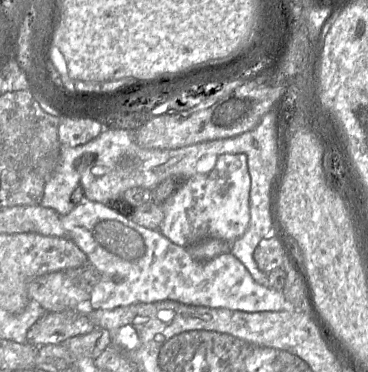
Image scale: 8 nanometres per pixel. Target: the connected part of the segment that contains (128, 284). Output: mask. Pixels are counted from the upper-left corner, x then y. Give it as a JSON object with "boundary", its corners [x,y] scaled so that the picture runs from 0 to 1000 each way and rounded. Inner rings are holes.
{"boundary":[[[234,530],[190,573],[166,581],[182,637],[231,680],[239,707],[272,737],[269,755],[245,780],[239,831],[307,833],[367,815],[421,815],[446,806],[478,809],[519,823],[611,828],[660,839],[799,836],[766,780],[701,763],[668,718],[630,683],[601,683],[563,704],[527,699],[508,664],[473,656],[435,618],[380,608],[293,551],[239,538]]]}

